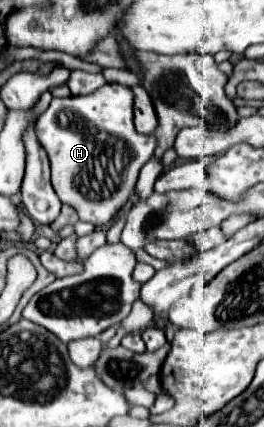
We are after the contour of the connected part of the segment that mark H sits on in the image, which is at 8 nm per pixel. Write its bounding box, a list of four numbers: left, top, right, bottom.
[35,85,155,227]

